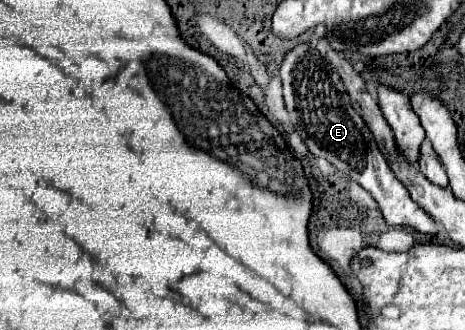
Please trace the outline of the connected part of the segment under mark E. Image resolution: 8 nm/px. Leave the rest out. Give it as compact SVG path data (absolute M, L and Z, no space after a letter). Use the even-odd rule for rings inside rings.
M299 43L297 47L285 53L281 61L281 81L285 107L291 115L295 131L303 137L303 141L315 157L325 157L341 173L353 177L365 191L369 191L371 197L377 201L387 225L413 227L415 231L427 235L435 235L439 231L433 219L409 197L405 185L393 175L373 135L367 131L363 119L351 107L341 77L331 71L331 67L323 61L319 51L311 47L311 43ZM319 97L331 99L331 109L321 109L321 103L329 101L319 101Z

